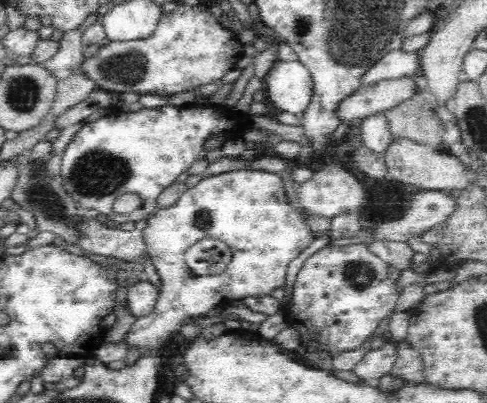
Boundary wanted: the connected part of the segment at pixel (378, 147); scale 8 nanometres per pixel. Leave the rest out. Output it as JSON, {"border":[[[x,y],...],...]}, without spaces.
{"border":[[[382,111],[363,116],[356,123],[361,144],[383,158],[384,149],[391,139],[386,113]]]}

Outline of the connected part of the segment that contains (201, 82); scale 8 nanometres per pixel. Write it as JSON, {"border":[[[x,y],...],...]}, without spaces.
{"border":[[[178,5],[178,8],[168,15],[162,14],[156,31],[150,36],[138,41],[128,42],[106,42],[98,47],[92,58],[85,59],[78,70],[90,77],[104,91],[128,93],[130,91],[142,94],[154,94],[169,96],[180,94],[213,84],[224,78],[228,72],[232,72],[238,64],[238,60],[244,56],[244,45],[238,41],[238,37],[231,30],[226,30],[220,20],[212,16],[208,8],[193,8],[190,6]]]}

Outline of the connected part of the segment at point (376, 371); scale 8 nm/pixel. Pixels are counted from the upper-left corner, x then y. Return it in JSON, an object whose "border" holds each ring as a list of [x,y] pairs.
{"border":[[[395,341],[386,342],[375,350],[367,352],[354,367],[356,375],[375,383],[388,376],[398,360],[398,343]]]}

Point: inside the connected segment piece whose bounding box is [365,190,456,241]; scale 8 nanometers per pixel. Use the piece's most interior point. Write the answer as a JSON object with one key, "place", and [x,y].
{"place":[428,207]}

